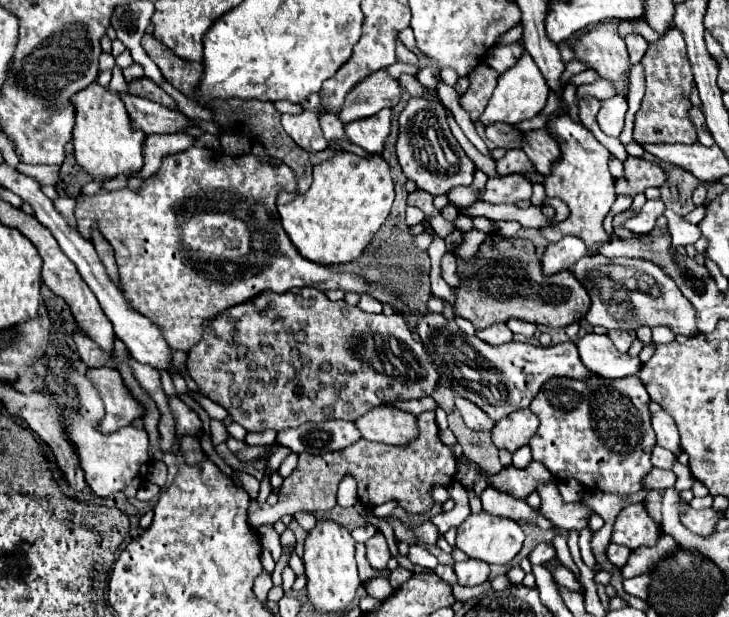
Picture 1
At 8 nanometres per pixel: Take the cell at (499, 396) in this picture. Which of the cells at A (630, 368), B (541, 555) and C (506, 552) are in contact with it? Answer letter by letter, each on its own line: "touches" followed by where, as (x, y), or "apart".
A: touches (582, 361)
B: apart
C: apart

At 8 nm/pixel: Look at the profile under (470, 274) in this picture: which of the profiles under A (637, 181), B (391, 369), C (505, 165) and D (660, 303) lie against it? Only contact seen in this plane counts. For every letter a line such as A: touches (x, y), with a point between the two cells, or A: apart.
A: apart
B: apart
C: apart
D: touches (586, 291)

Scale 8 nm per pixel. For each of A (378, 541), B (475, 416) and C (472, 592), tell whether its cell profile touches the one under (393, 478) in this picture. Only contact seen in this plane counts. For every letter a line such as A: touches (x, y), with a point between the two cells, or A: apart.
A: apart
B: apart
C: apart

